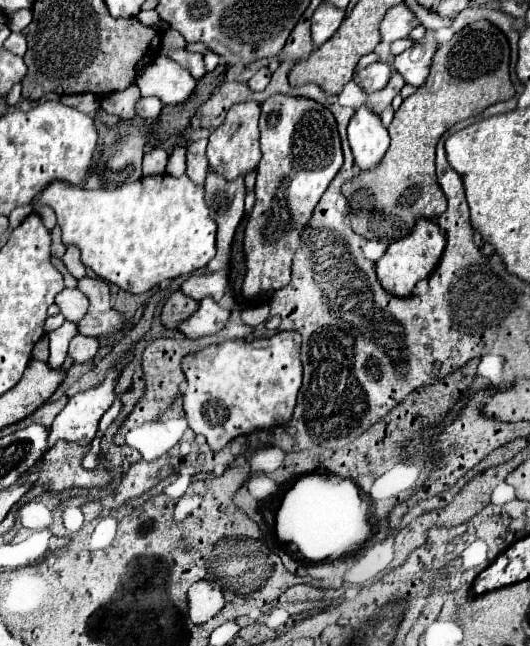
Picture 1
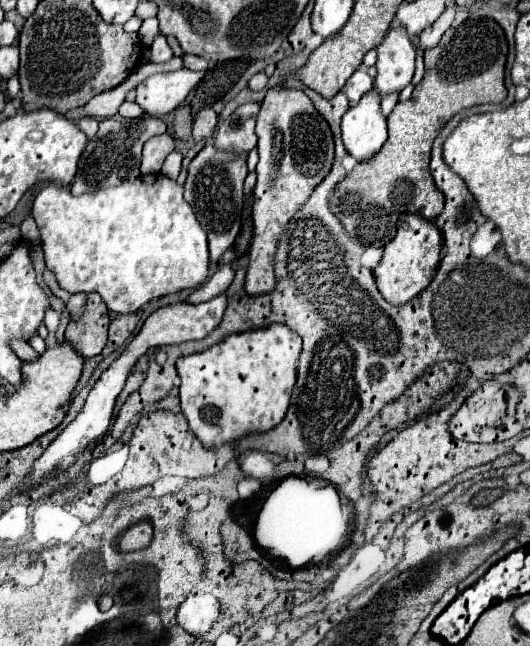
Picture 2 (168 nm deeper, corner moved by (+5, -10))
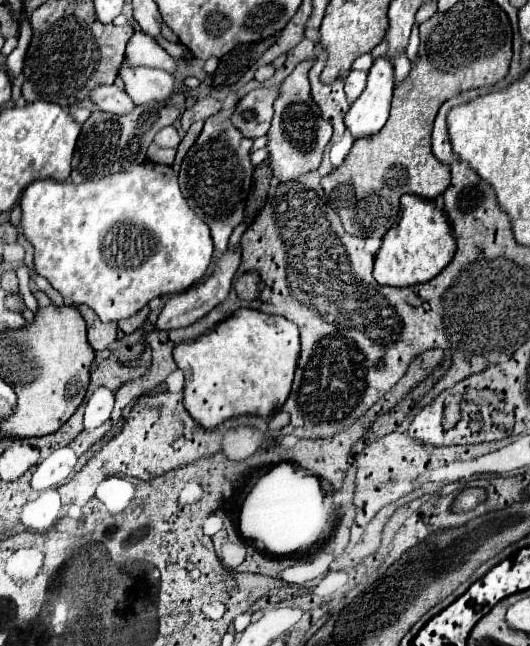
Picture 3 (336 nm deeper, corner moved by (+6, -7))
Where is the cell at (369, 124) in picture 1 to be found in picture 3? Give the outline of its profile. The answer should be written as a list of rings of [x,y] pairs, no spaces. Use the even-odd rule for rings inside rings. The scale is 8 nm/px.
[[[379,57],[369,69],[367,87],[345,115],[345,127],[353,139],[375,135],[383,129],[389,117],[389,103],[393,95],[393,65]]]

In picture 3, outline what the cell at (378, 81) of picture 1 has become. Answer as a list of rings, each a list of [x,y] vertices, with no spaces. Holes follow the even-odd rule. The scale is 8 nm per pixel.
[[[349,71],[349,75],[345,77],[345,93],[347,93],[347,99],[351,103],[363,93],[365,81],[367,81],[367,73],[365,71]]]

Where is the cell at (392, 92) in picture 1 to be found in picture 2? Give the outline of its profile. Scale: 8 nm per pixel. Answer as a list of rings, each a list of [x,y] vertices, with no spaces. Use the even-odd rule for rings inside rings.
[[[392,26],[384,42],[376,48],[376,90],[386,96],[402,90],[414,76],[414,48],[404,26]]]

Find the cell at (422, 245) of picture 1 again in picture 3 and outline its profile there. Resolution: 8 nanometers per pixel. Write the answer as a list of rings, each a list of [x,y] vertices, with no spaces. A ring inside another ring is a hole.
[[[415,195],[401,197],[401,219],[387,231],[383,245],[375,255],[373,277],[379,285],[411,287],[431,281],[443,267],[449,265],[455,251],[455,239],[447,221],[447,215],[437,209],[433,201],[419,199]]]

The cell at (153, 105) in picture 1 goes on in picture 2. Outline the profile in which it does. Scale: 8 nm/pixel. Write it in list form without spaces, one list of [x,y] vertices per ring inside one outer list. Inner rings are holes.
[[[122,102],[118,114],[122,118],[128,118],[130,120],[130,118],[140,118],[140,114],[144,114],[144,112],[142,112],[142,108],[136,102]]]

